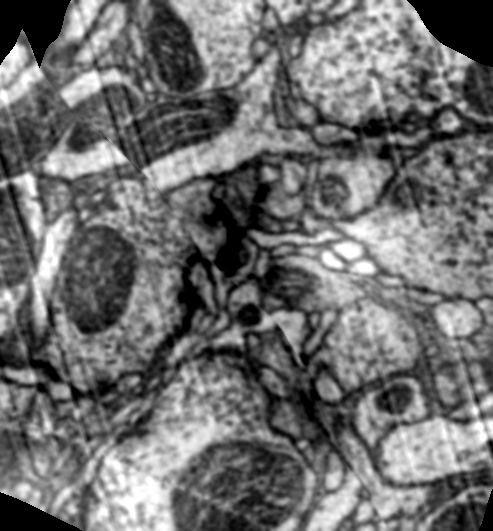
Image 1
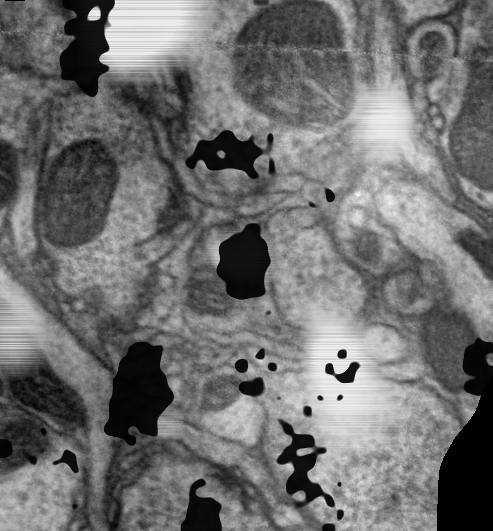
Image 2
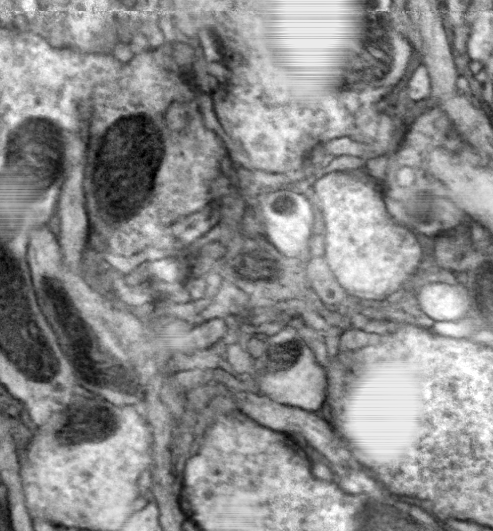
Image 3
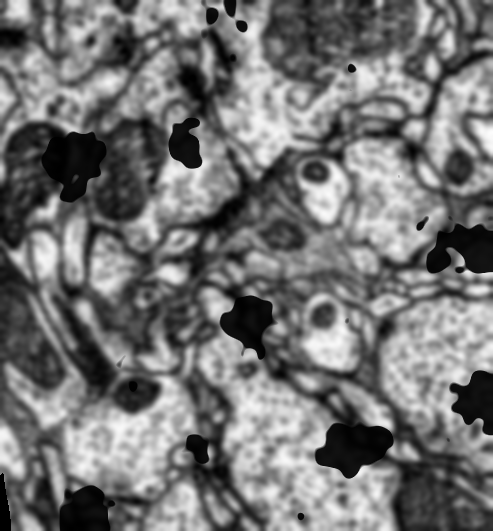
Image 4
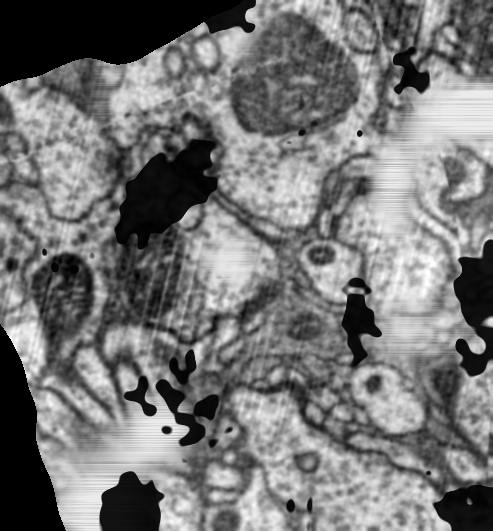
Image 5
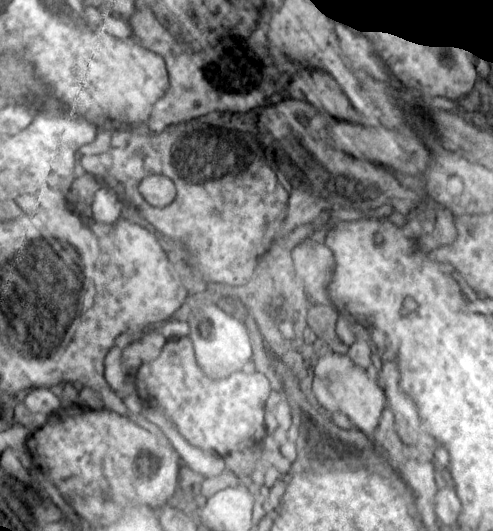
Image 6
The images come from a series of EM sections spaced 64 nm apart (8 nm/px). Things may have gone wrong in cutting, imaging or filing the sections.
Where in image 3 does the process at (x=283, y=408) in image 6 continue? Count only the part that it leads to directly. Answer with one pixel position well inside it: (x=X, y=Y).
(x=325, y=284)

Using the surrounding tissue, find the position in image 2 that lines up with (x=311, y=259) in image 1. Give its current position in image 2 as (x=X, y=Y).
(x=222, y=328)

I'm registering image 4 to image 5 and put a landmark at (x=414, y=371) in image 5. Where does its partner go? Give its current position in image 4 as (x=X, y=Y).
(x=368, y=315)

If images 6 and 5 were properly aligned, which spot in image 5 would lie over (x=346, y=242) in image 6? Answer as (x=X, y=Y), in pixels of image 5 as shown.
(x=239, y=397)

